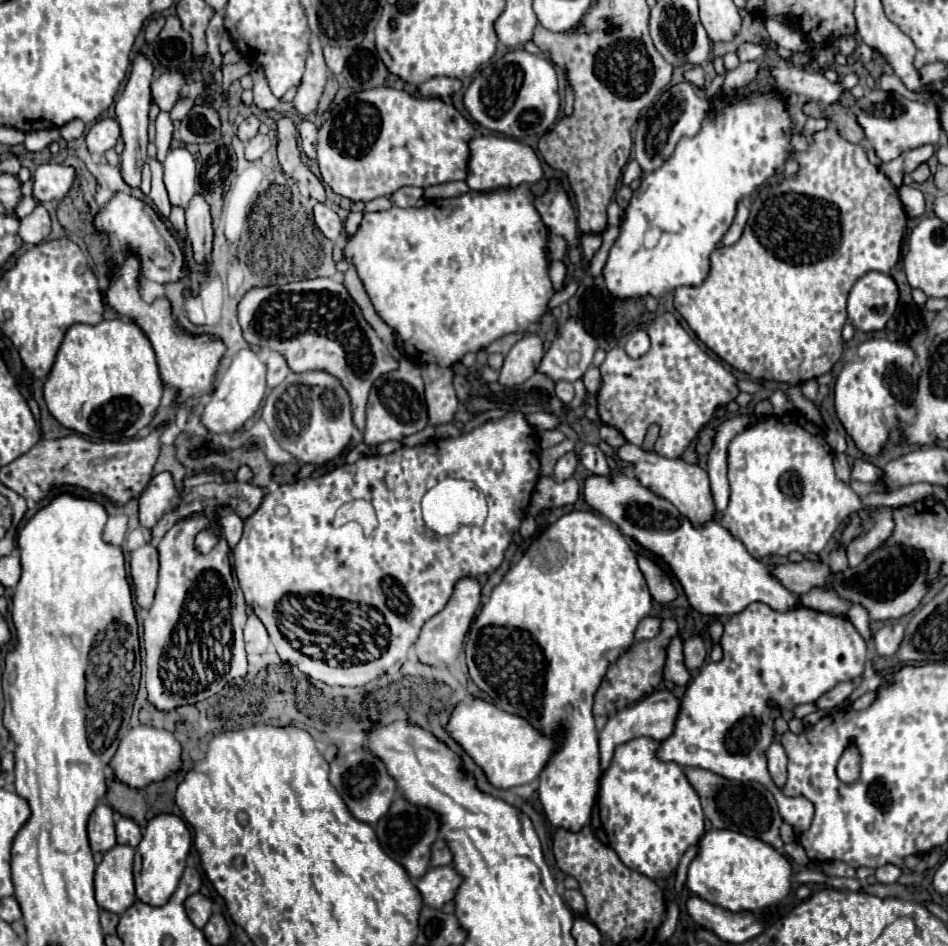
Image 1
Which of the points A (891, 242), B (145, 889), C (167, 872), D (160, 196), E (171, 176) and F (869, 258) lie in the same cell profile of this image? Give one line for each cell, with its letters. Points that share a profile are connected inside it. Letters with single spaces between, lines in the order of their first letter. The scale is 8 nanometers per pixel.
A F
B C
D
E

